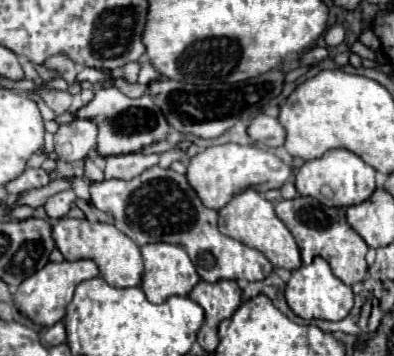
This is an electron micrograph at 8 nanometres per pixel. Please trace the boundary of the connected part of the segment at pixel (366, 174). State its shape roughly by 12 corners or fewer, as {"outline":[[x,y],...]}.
{"outline":[[328,150],[296,172],[300,196],[348,208],[376,190],[376,170],[354,152]]}

